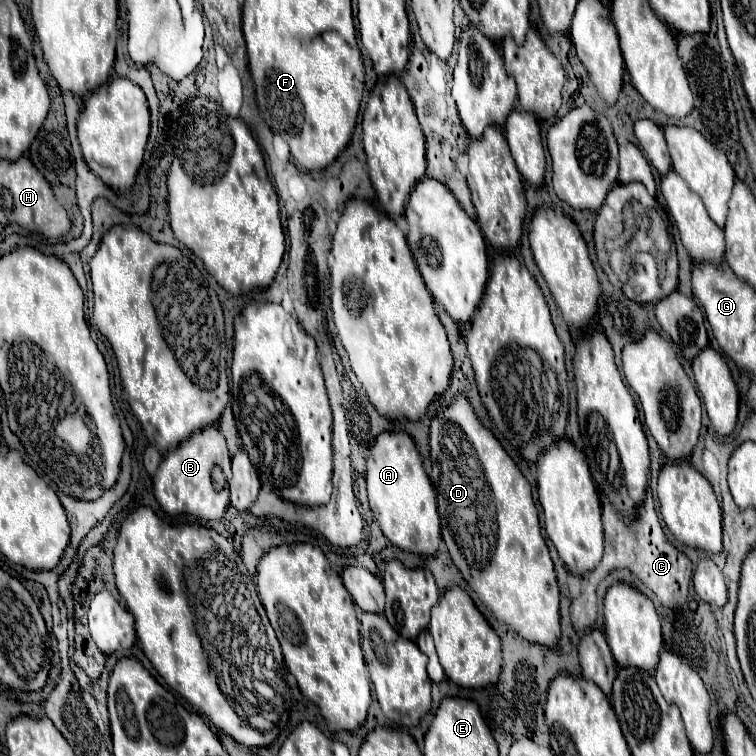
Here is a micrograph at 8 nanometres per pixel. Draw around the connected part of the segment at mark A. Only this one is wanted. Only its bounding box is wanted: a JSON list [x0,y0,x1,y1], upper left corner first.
[366,432,442,558]

